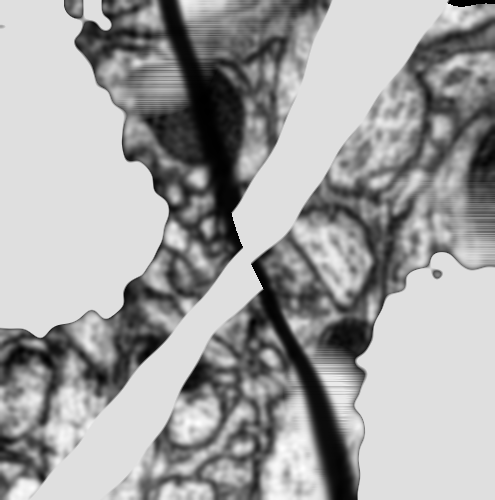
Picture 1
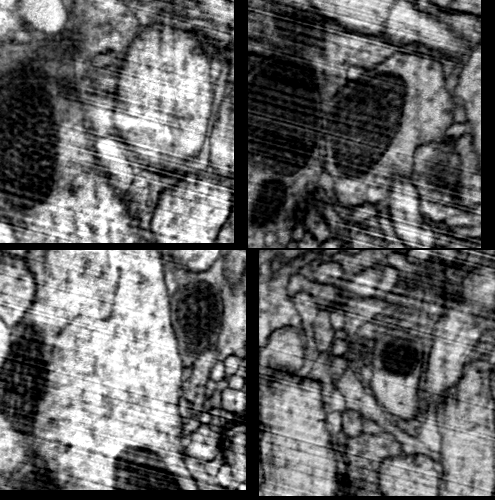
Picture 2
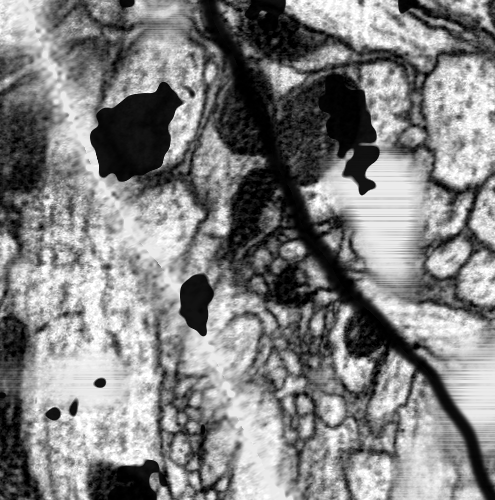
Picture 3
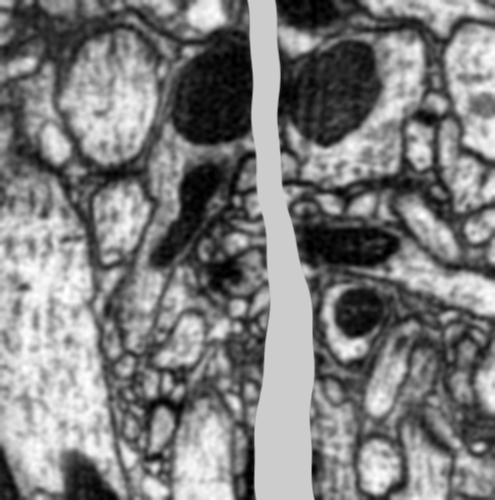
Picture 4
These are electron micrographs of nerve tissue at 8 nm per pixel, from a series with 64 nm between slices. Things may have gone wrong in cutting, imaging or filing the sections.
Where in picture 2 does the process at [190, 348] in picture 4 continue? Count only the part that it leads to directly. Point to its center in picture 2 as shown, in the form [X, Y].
[284, 353]

